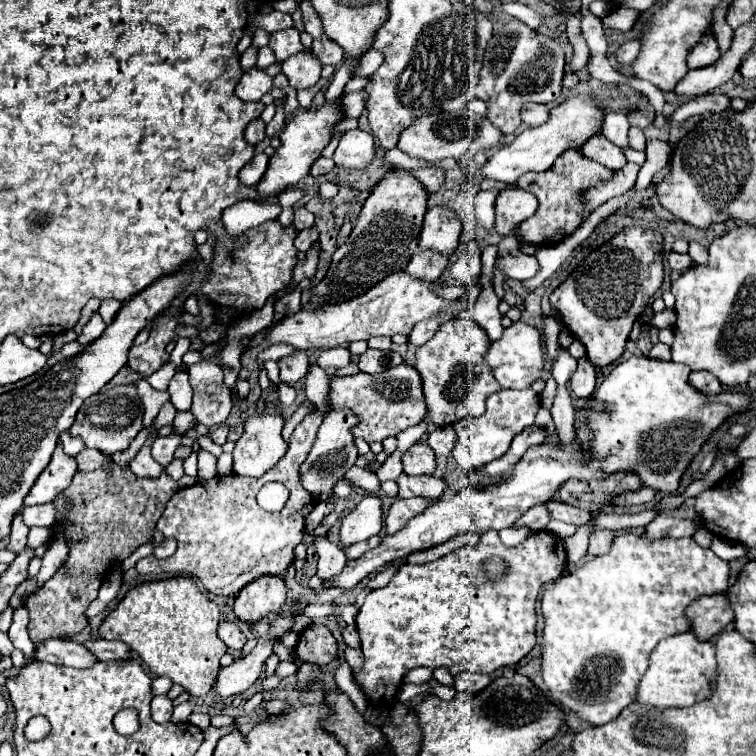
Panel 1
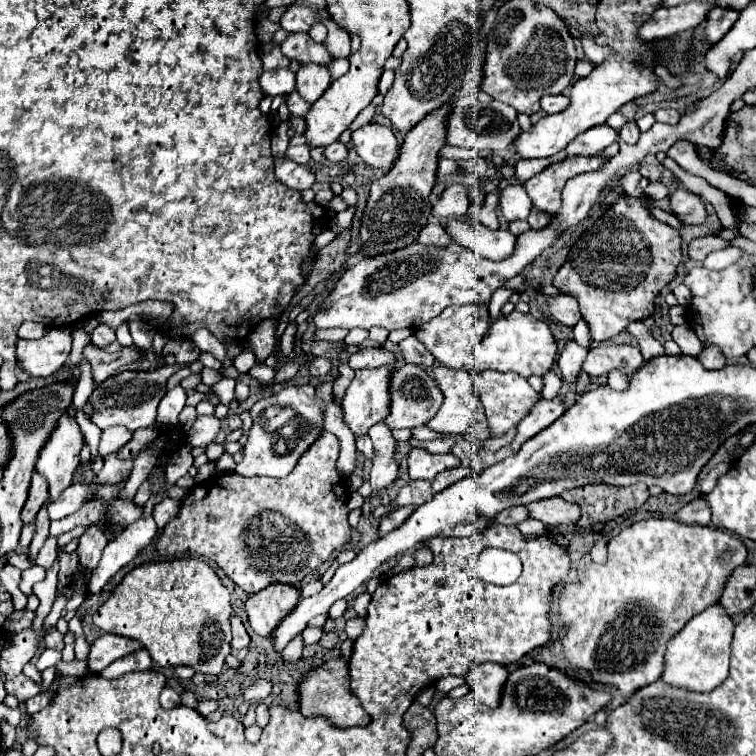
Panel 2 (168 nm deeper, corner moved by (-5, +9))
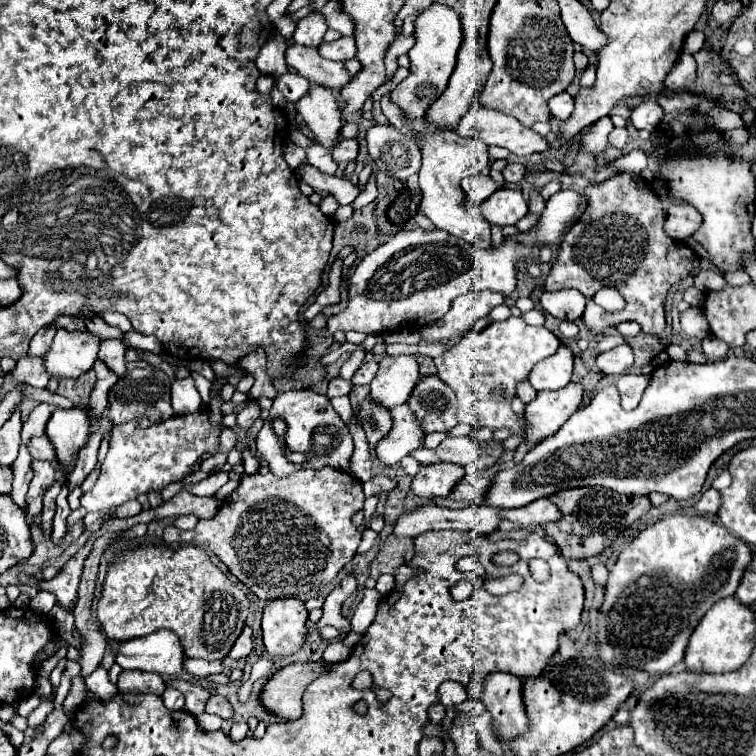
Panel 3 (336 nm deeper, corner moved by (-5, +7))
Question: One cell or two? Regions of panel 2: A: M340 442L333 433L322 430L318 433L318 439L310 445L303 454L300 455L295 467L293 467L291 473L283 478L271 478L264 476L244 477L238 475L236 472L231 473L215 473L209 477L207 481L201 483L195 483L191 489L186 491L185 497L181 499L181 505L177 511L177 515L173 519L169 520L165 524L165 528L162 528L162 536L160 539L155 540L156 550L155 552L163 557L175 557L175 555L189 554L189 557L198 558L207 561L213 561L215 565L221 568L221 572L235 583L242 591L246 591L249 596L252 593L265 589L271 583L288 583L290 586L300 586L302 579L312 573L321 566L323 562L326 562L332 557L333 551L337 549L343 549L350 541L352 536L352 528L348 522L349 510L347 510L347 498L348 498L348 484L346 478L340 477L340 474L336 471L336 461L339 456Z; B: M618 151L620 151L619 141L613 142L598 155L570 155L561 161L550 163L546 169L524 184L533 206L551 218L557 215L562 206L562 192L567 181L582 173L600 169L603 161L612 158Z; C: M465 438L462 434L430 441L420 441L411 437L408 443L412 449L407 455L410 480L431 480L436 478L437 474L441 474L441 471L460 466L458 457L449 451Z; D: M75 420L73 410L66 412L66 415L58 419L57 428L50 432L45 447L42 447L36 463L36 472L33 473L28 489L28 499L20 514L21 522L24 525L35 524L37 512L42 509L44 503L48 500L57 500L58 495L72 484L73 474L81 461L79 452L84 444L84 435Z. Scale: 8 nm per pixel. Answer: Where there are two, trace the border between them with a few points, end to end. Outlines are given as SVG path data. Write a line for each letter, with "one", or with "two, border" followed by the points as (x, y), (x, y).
A: one
B: one
C: two, border (412, 449), (418, 446), (438, 454), (449, 452)
D: two, border (36, 472), (47, 483), (47, 492), (50, 499)

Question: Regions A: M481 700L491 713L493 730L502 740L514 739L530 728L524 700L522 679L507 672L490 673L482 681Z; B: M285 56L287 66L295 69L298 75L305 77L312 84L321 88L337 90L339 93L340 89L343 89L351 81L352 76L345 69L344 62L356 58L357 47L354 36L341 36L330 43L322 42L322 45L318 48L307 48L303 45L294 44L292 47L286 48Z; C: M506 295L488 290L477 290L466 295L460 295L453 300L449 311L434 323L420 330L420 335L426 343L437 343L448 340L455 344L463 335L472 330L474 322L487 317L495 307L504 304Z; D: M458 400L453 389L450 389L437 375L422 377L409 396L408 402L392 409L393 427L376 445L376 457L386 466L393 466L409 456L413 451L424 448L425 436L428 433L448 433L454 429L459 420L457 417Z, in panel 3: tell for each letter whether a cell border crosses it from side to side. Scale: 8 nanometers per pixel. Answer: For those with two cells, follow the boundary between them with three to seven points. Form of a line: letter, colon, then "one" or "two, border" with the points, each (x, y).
A: one
B: two, border (318, 48), (318, 52), (323, 56), (343, 62)
C: one
D: two, border (408, 402), (418, 423), (426, 433)

